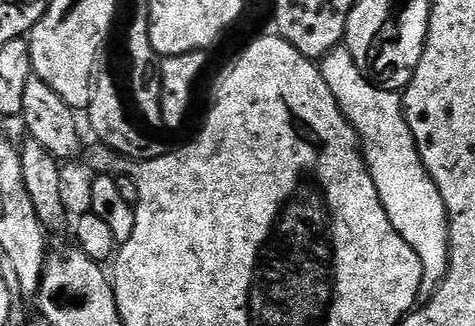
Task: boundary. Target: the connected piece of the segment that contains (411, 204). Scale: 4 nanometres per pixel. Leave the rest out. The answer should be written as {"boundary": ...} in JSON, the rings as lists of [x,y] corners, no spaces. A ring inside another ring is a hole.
{"boundary":[[[347,49],[326,50],[319,66],[331,97],[357,132],[371,181],[375,183],[391,225],[395,225],[399,237],[415,249],[423,265],[421,299],[427,301],[449,273],[449,211],[417,152],[417,143],[403,114],[402,96],[369,82]]]}

